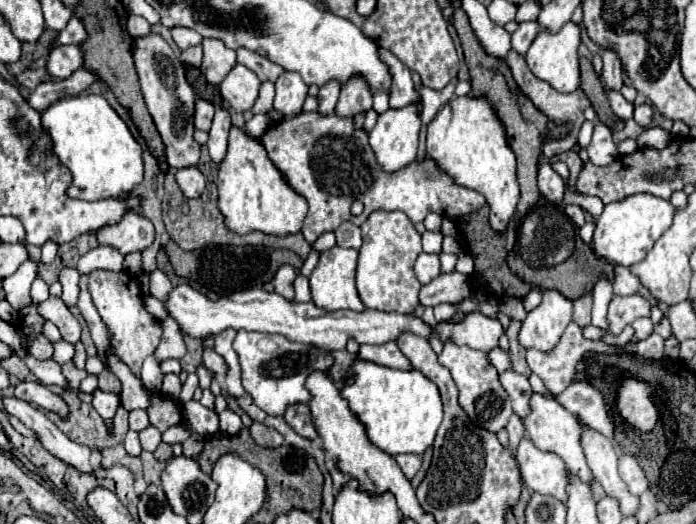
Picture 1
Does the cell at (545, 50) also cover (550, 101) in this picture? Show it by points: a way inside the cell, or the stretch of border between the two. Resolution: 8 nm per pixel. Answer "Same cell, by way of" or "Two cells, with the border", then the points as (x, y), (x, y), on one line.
Two cells, with the border (525, 56), (528, 68), (538, 80), (547, 82), (552, 88), (564, 94), (572, 93), (579, 89)

